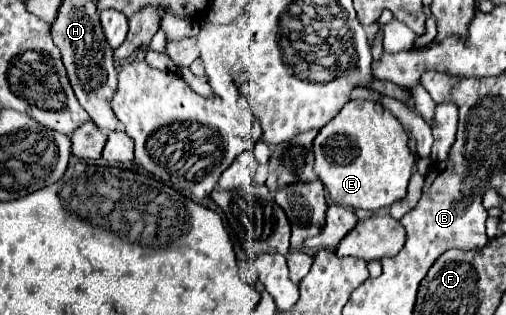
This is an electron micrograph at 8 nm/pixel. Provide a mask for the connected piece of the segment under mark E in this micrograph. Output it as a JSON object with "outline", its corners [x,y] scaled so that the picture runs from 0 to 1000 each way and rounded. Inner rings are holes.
{"outline":[[[688,321],[672,359],[628,416],[617,479],[625,498],[621,549],[664,651],[747,670],[802,619],[818,530],[806,429],[794,390],[751,327]]]}

